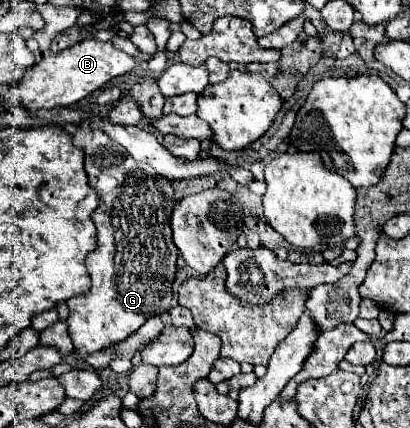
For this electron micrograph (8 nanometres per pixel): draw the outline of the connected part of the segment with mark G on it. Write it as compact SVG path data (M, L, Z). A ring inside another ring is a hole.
M87 120L79 124L79 132L73 136L73 142L77 148L85 152L85 170L89 176L89 184L101 196L101 206L93 212L99 248L87 256L91 290L83 296L75 296L67 300L69 306L67 326L73 342L71 358L85 360L93 352L119 344L121 340L131 336L137 328L141 328L151 316L157 316L171 308L173 304L171 284L175 278L175 262L179 252L173 246L169 234L169 214L173 210L171 182L167 178L161 178L159 174L153 174L151 166L135 162L133 156L121 144L113 142L103 130L89 128Z

